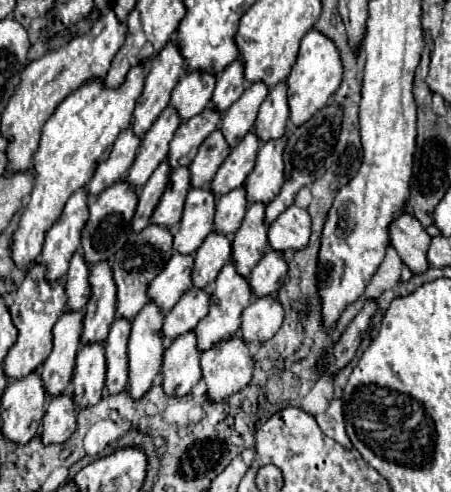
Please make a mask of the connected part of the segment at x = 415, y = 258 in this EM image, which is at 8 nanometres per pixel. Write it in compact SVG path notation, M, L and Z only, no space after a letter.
M403 210L391 226L389 226L389 236L391 236L391 246L399 252L401 260L411 268L411 272L419 274L427 270L427 248L431 242L431 236L425 232L425 228L419 224L419 220Z

